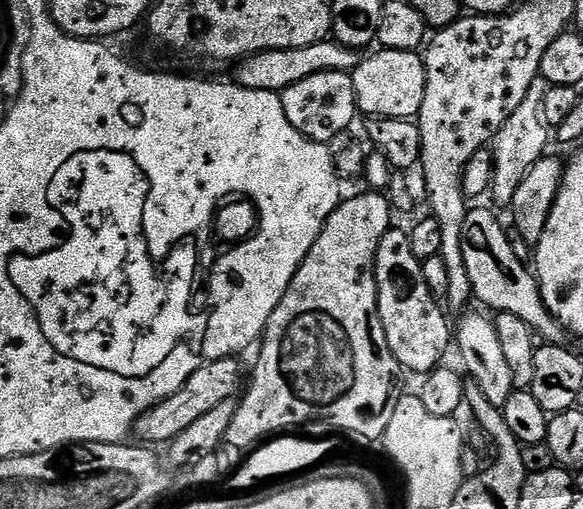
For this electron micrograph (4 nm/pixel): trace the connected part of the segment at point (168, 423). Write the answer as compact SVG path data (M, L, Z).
M236 357L220 358L214 362L205 361L191 376L191 380L187 380L187 384L179 388L179 392L167 396L167 400L155 404L143 417L137 419L133 426L132 437L141 444L153 444L149 442L169 444L181 432L190 428L195 420L218 407L223 400L236 399L242 389L241 366L237 361Z

